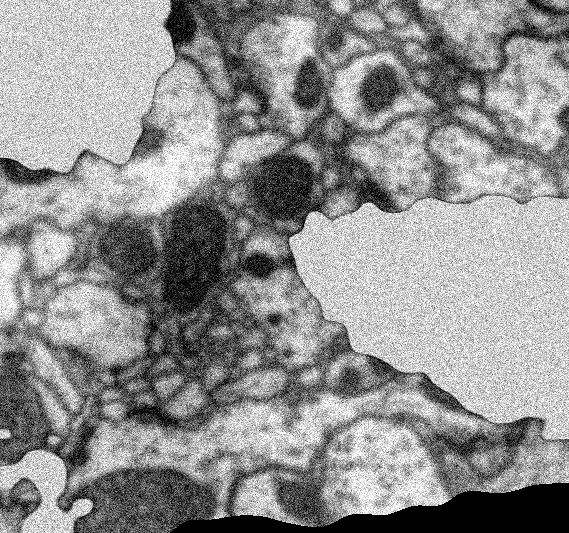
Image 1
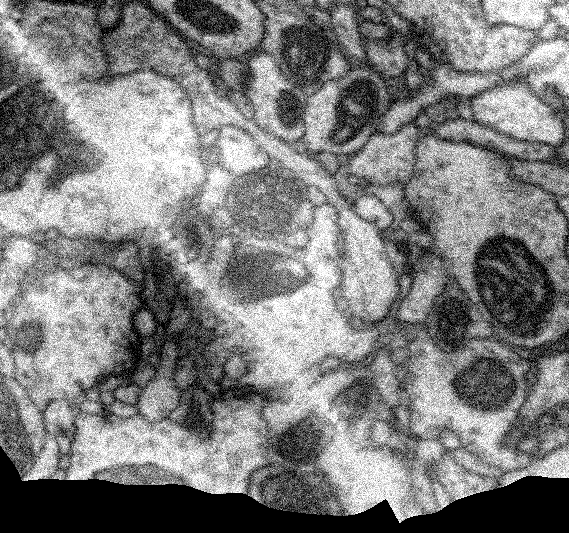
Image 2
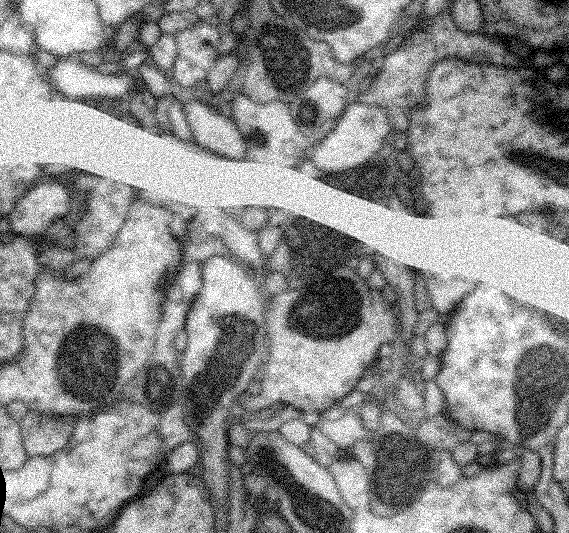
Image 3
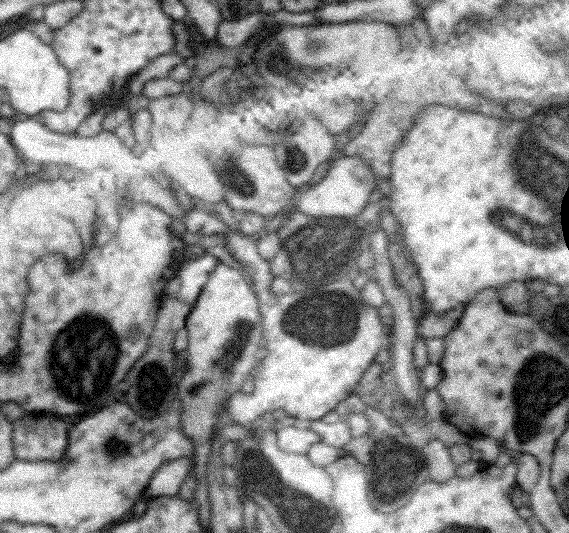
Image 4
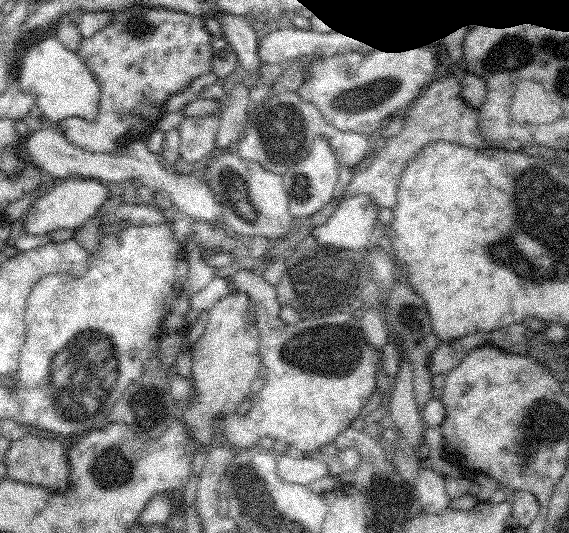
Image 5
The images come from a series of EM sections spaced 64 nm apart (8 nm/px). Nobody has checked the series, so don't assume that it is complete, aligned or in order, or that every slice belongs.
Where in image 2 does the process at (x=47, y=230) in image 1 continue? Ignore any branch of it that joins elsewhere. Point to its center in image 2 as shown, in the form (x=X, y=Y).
(x=20, y=254)

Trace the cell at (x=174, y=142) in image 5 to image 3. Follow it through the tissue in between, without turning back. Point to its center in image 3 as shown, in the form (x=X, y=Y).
(x=163, y=54)

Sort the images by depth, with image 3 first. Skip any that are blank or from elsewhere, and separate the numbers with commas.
3, 4, 5, 2, 1

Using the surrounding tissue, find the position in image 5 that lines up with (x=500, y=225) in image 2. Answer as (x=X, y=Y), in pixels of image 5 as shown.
(x=92, y=309)

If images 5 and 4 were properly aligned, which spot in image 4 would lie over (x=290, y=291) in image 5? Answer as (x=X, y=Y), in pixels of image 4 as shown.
(x=287, y=261)

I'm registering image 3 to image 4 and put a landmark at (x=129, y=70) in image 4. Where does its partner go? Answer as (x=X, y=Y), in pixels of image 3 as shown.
(x=157, y=5)

